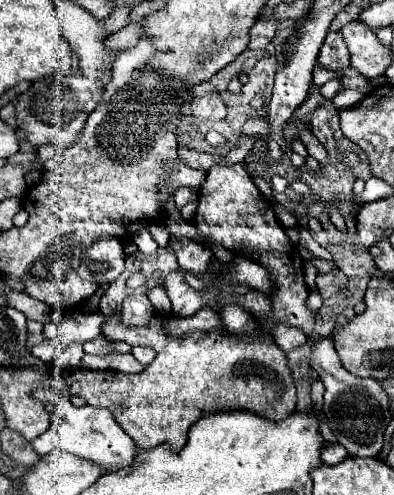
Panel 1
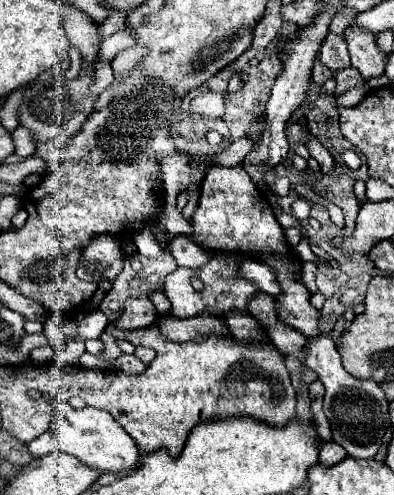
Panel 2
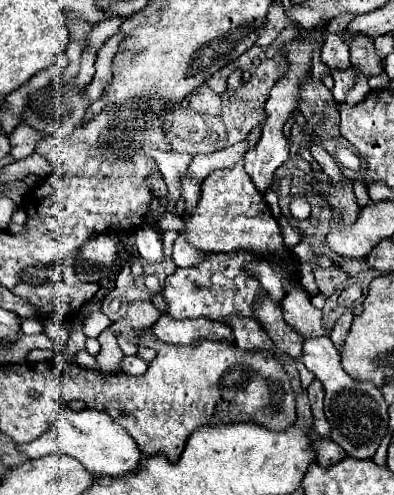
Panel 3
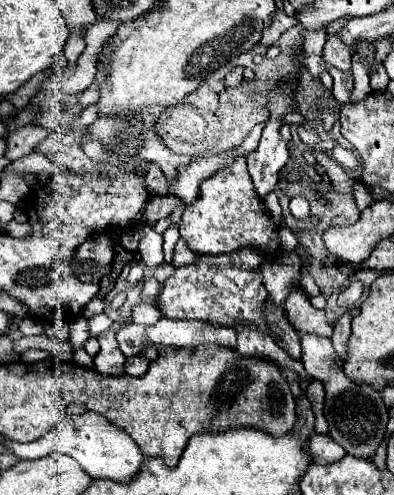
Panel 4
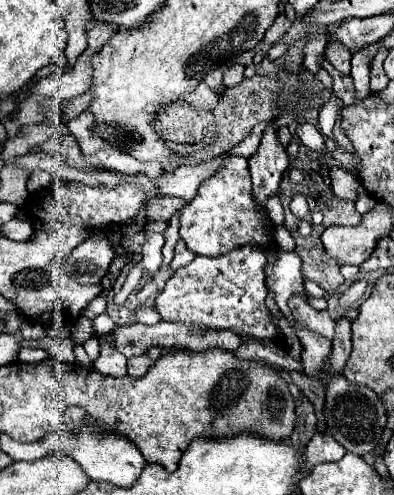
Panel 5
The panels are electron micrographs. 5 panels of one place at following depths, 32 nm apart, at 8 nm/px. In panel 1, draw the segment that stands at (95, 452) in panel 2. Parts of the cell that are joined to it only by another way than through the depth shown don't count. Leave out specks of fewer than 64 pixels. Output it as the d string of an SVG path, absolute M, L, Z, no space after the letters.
M42 388L36 392L36 398L46 406L50 412L50 428L38 436L32 446L40 456L46 456L54 450L66 450L72 452L80 458L92 460L100 464L106 470L120 470L124 466L130 466L136 456L136 444L132 438L126 436L126 432L116 424L114 416L104 410L104 408L94 408L94 406L74 406L68 396L60 388Z

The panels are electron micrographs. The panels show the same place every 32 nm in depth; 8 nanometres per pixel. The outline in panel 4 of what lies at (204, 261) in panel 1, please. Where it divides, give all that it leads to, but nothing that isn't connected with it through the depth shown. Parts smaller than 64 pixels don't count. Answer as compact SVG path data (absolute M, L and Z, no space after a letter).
M180 238L176 242L176 248L174 248L172 264L175 268L182 266L188 266L188 264L194 264L198 260L198 254L194 250L188 248L188 244Z

